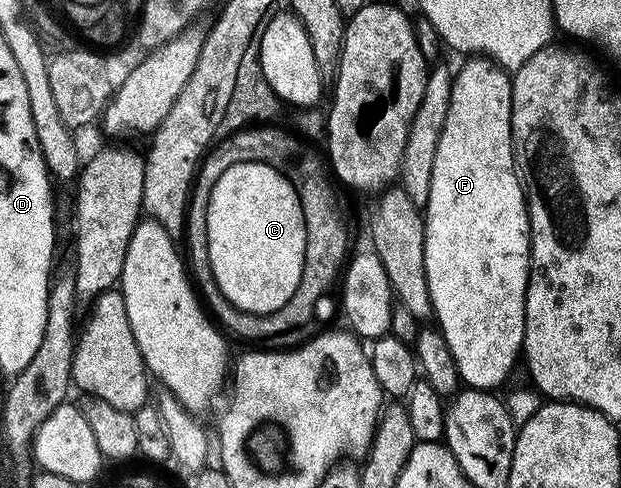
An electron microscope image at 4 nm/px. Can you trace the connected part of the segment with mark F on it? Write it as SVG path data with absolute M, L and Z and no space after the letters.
M473 55L468 58L469 61L461 70L456 70L453 78L453 86L451 87L451 103L447 111L447 123L443 127L443 135L439 141L439 151L435 153L435 167L431 173L431 191L429 192L429 201L423 207L423 216L425 219L425 266L427 267L427 287L431 291L431 303L435 314L436 324L439 326L441 333L447 339L451 347L451 355L457 364L457 370L461 376L462 382L470 389L488 389L496 390L496 385L501 385L509 377L509 372L513 369L513 364L519 361L523 353L525 344L525 292L527 291L527 283L529 282L529 206L525 200L525 191L523 188L522 178L519 176L518 166L515 164L515 150L513 148L513 82L510 74L502 69L495 61L489 60L484 55Z

